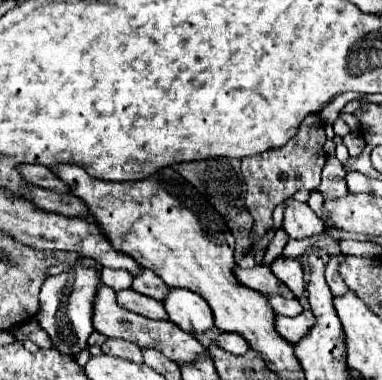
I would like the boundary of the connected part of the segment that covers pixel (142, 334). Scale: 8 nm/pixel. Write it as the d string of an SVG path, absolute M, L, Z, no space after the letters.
M100 282L98 290L96 290L96 296L94 296L94 316L92 316L94 330L98 330L100 334L104 334L108 338L130 340L130 342L138 344L140 348L152 346L152 348L160 350L164 356L168 356L170 360L174 360L176 364L188 364L188 362L194 362L194 358L198 354L208 354L208 350L194 338L194 334L182 332L176 324L170 324L170 322L150 320L150 318L144 318L136 312L126 312L118 304L118 300L114 300L114 296L116 296L116 292Z

